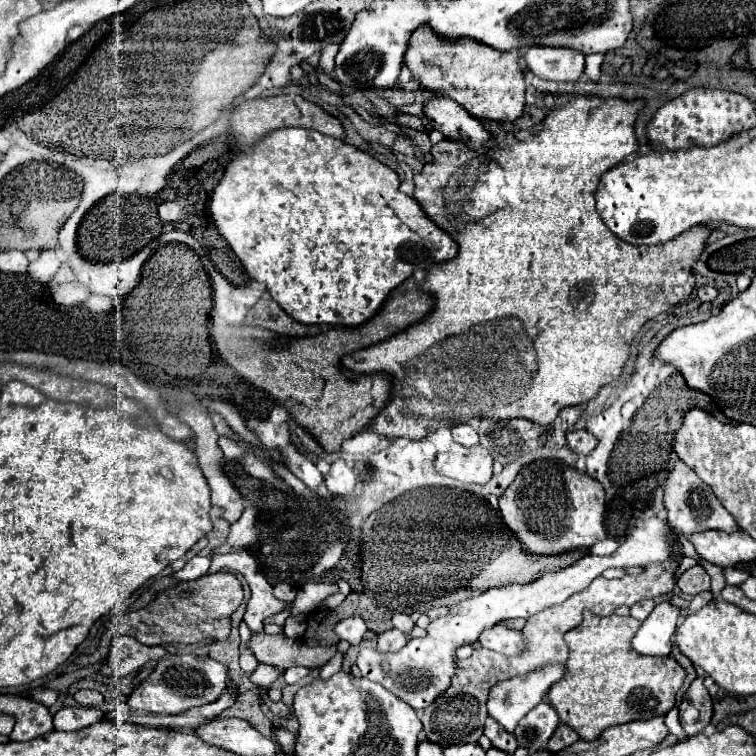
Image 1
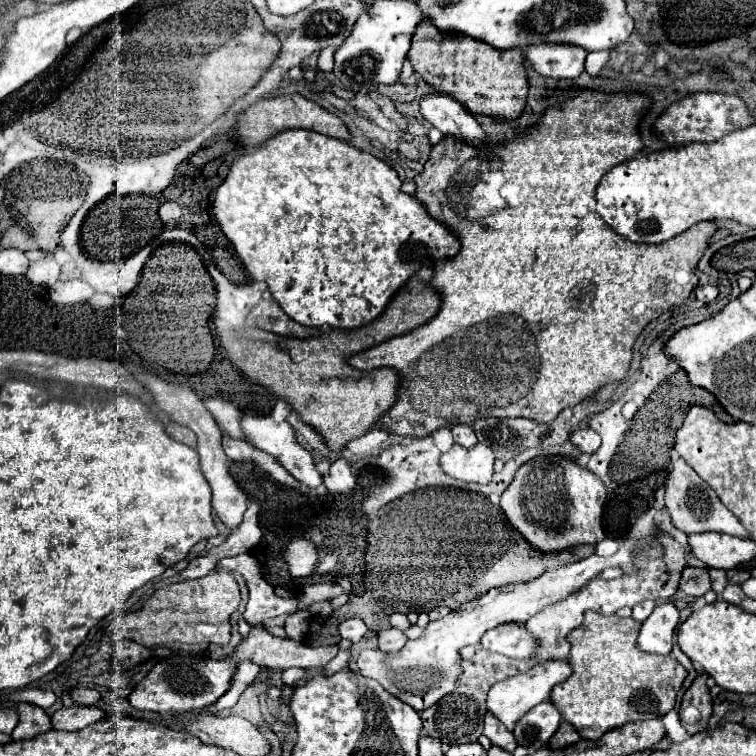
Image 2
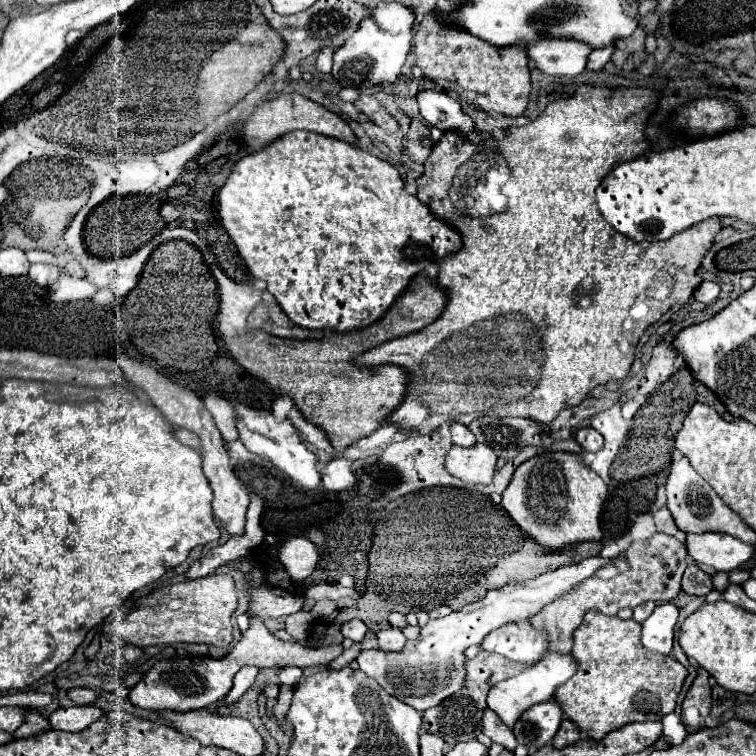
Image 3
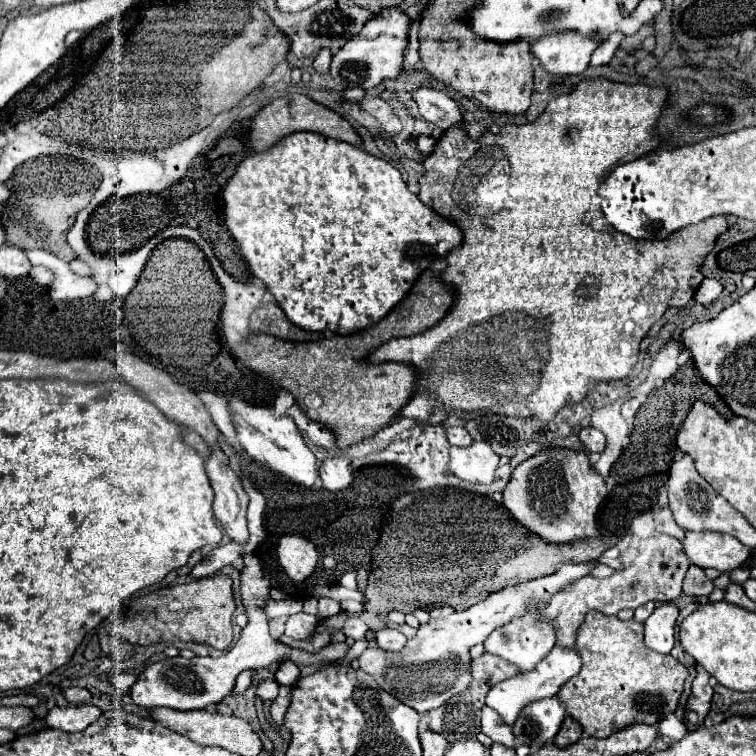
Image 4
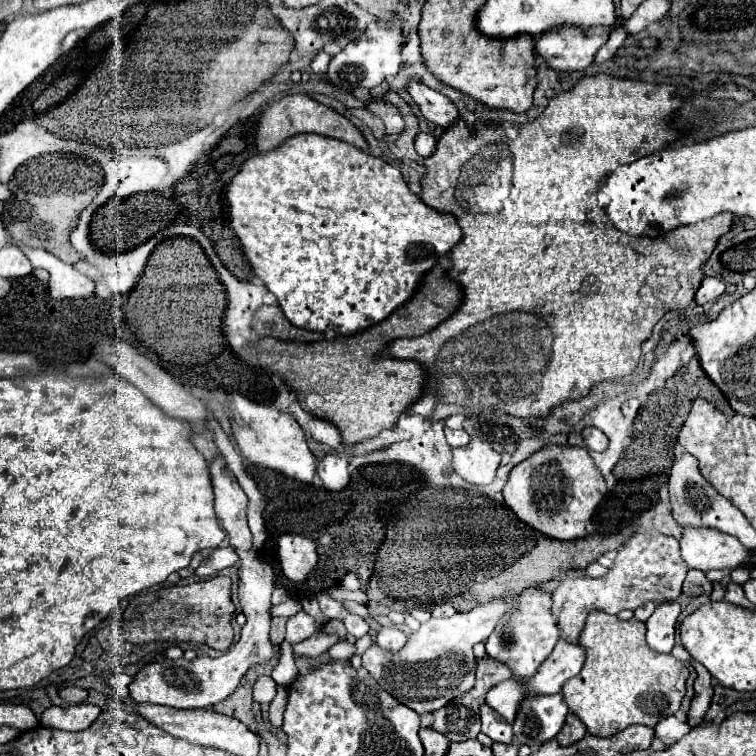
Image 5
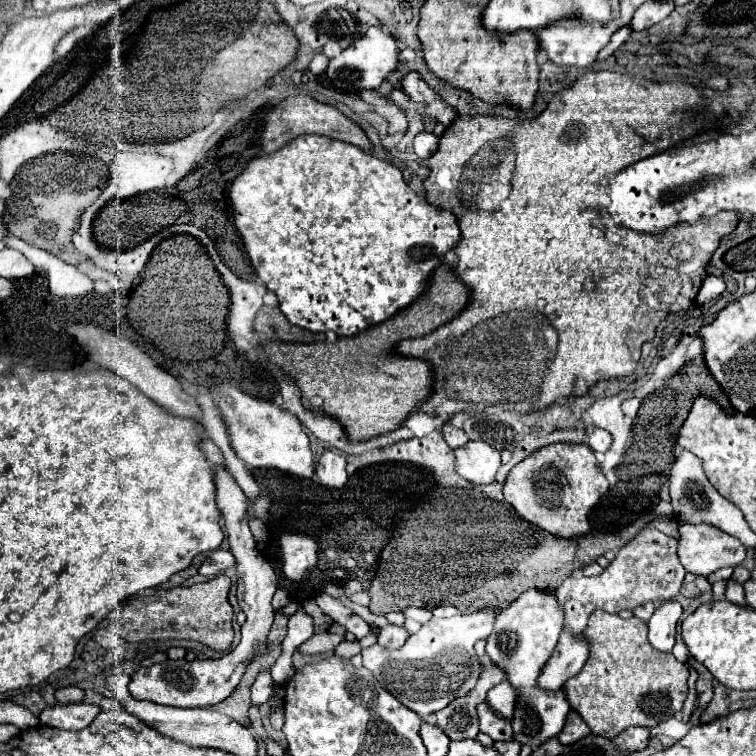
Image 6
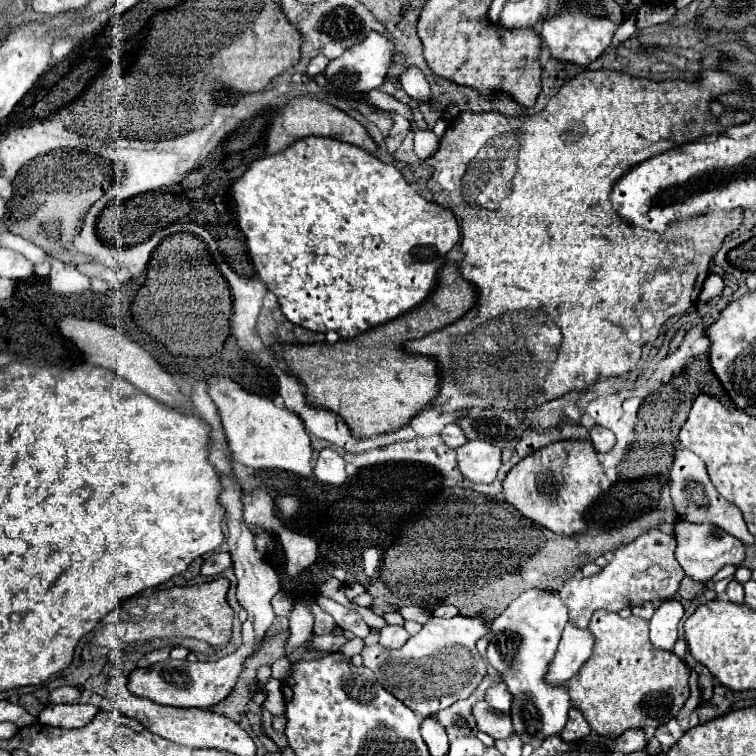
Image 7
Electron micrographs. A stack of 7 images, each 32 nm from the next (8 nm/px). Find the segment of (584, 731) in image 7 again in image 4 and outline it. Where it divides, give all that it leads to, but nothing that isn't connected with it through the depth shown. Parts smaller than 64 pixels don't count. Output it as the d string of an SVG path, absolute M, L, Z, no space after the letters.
M566 716L566 718L564 718L564 724L562 724L562 728L560 728L560 732L556 734L554 744L556 744L558 748L566 748L568 744L578 742L580 738L582 738L582 726L576 724L574 718Z

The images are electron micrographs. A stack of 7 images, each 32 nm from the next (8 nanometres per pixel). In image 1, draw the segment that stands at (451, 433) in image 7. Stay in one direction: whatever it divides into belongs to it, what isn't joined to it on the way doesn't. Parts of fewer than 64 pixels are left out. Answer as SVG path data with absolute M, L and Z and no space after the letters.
M458 424L452 428L452 436L456 442L460 442L462 446L474 446L480 442L478 432L470 426L470 424Z

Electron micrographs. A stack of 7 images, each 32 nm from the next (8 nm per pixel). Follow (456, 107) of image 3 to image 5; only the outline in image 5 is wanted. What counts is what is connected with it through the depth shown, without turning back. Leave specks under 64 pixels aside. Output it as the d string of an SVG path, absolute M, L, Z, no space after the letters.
M412 80L408 84L408 92L410 92L412 100L418 104L420 114L426 120L430 120L432 124L436 124L440 128L450 128L460 118L456 104L452 104L452 100L448 100L444 94L428 88L426 84Z

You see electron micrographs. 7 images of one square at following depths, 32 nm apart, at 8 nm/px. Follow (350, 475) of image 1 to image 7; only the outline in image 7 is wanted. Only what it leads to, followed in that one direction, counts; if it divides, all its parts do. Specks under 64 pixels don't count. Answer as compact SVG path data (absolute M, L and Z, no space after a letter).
M324 448L322 452L318 452L318 460L316 460L316 468L314 468L314 476L330 486L342 486L346 482L346 472L344 472L344 458L332 450L332 448Z

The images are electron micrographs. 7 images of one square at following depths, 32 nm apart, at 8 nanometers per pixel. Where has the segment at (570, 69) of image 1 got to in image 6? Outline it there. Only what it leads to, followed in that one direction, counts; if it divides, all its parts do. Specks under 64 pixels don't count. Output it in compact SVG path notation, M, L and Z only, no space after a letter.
M560 20L558 24L550 24L544 30L536 34L538 48L548 54L548 60L556 66L574 66L574 68L586 68L590 66L598 52L608 44L610 36L618 30L618 22L608 24L586 24L580 20Z

